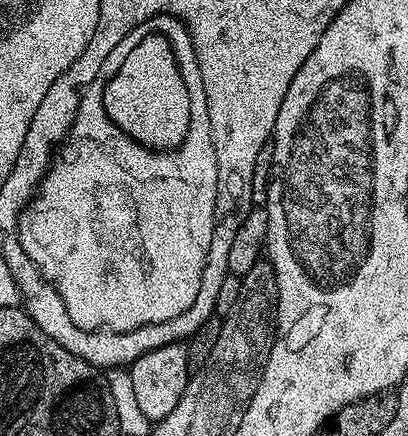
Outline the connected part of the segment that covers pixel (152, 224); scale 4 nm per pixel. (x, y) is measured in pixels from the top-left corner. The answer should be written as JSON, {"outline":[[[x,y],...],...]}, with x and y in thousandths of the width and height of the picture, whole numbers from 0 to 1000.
{"outline":[[[436,41],[414,46],[375,46],[343,64],[301,110],[282,119],[279,142],[304,142],[309,119],[319,119],[319,101],[338,101],[338,92],[377,92],[377,101],[358,101],[358,110],[377,110],[377,119],[397,119],[397,128],[426,128],[426,266],[417,266],[417,248],[404,248],[404,264],[382,273],[382,317],[377,330],[309,330],[257,271],[248,250],[245,206],[233,200],[211,211],[211,227],[201,239],[201,259],[186,296],[186,339],[181,356],[184,381],[176,385],[174,422],[113,422],[113,440],[93,456],[93,468],[44,500],[42,544],[49,564],[61,564],[74,587],[103,608],[103,619],[123,638],[123,651],[157,683],[157,711],[167,711],[167,729],[186,739],[218,761],[257,757],[265,761],[311,761],[333,757],[343,748],[412,739],[412,729],[431,729],[431,720],[451,720],[471,693],[480,693],[480,674],[490,674],[490,647],[500,628],[500,610],[510,592],[510,564],[520,564],[520,518],[525,516],[525,484],[529,482],[529,344],[520,326],[520,307],[505,312],[505,278],[510,278],[510,248],[495,248],[495,181],[488,174],[488,151],[478,138],[471,87],[456,57]]]}

